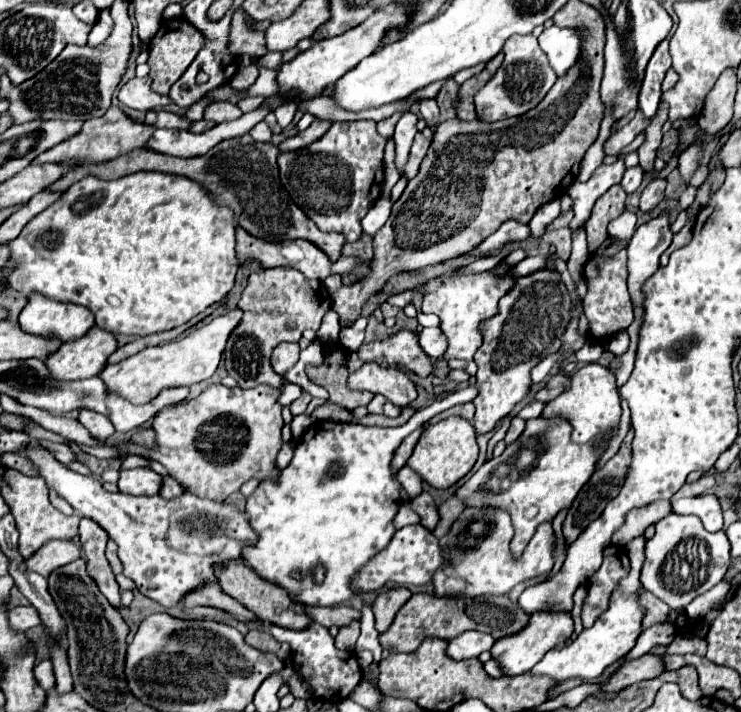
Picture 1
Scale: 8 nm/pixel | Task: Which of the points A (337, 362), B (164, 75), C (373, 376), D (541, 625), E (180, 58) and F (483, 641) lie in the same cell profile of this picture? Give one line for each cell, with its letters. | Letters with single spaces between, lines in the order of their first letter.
A
B E
C
D
F

